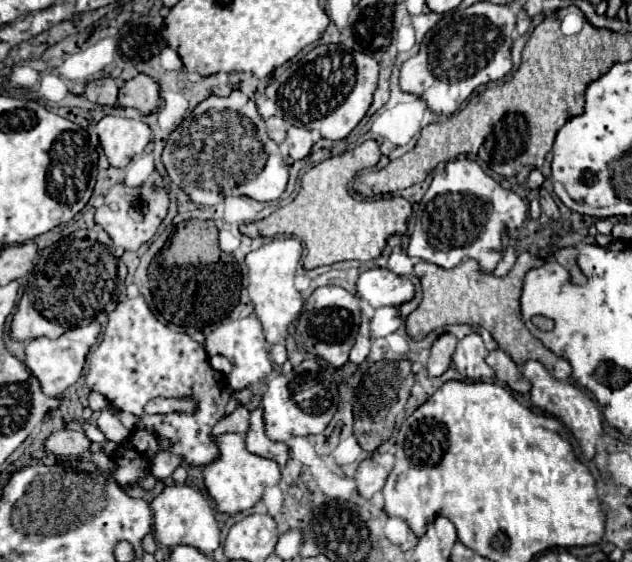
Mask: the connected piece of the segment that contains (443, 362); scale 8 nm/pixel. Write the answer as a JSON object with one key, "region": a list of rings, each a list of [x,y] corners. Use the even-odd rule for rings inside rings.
{"region":[[[441,334],[433,342],[429,364],[427,364],[427,372],[431,378],[441,376],[451,366],[451,356],[455,352],[455,346],[457,346],[457,338],[453,334]]]}

